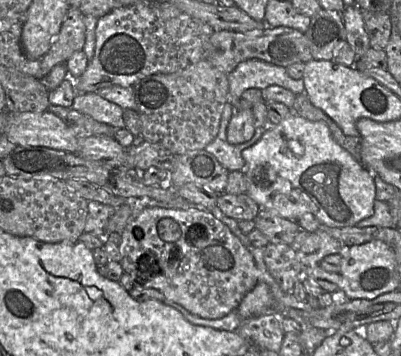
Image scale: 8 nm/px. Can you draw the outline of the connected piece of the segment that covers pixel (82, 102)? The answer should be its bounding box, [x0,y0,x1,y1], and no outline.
[71,92,125,128]

